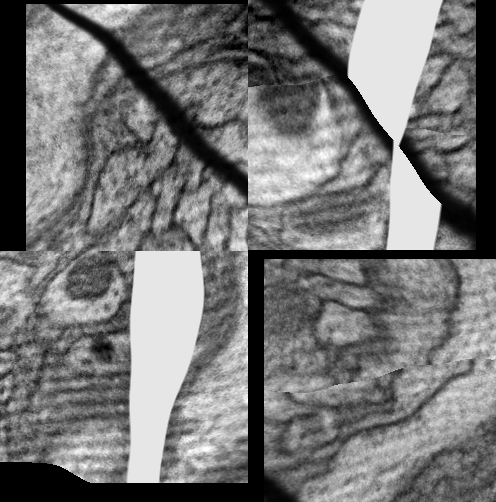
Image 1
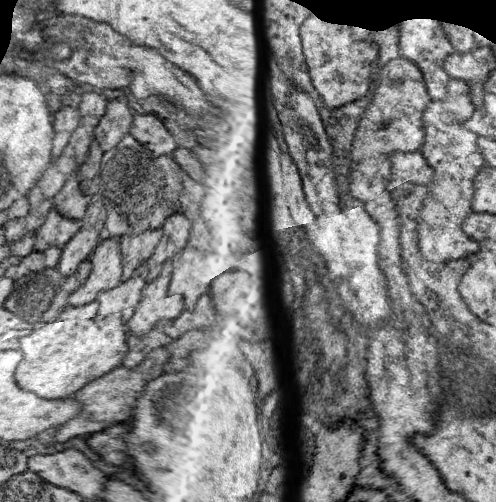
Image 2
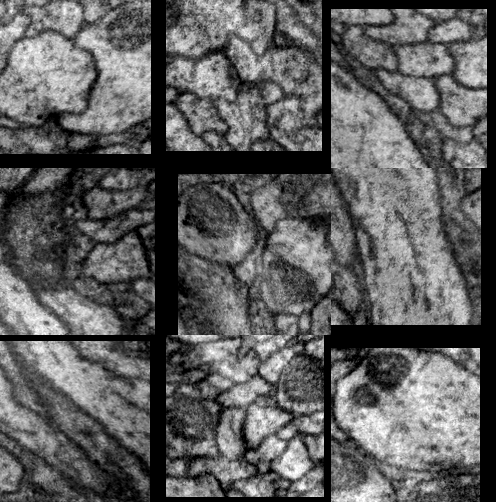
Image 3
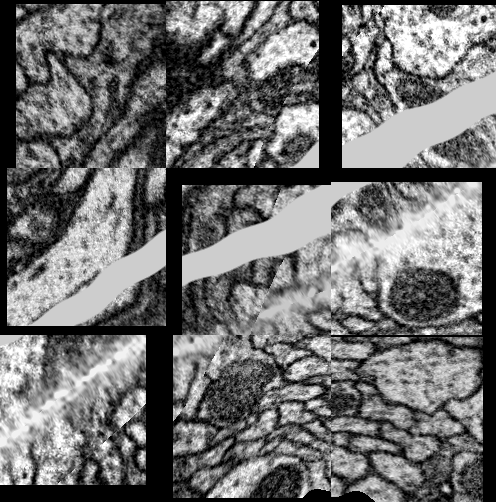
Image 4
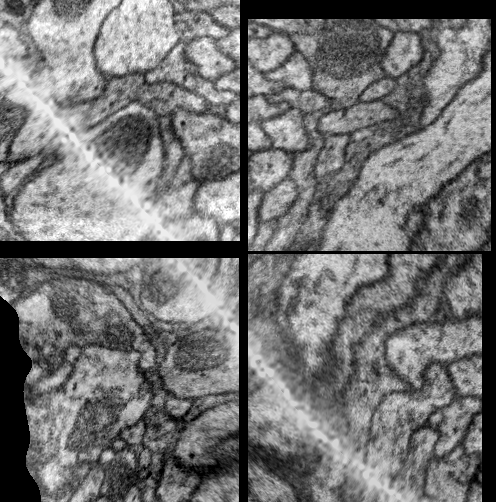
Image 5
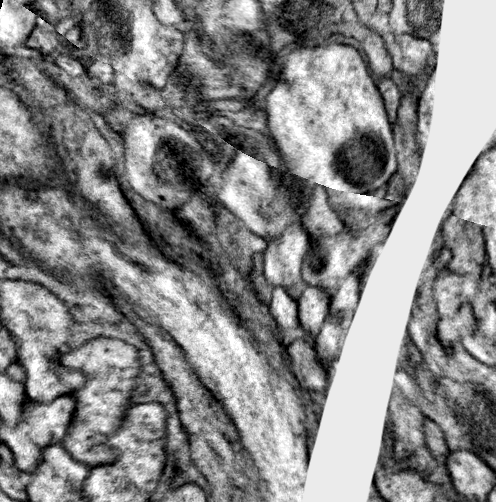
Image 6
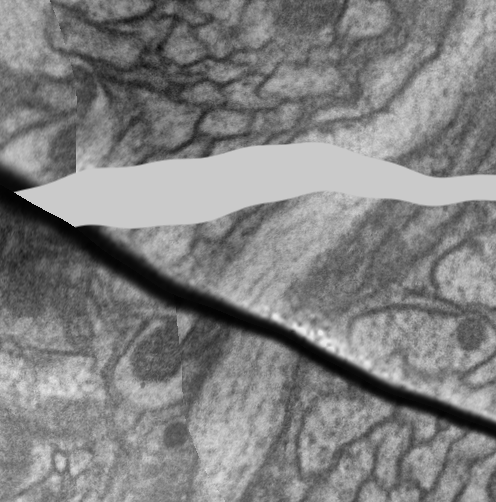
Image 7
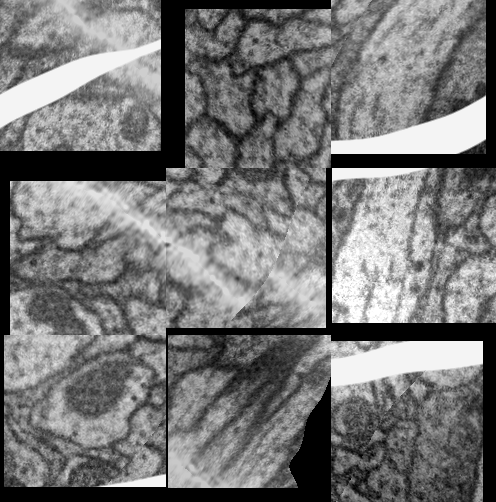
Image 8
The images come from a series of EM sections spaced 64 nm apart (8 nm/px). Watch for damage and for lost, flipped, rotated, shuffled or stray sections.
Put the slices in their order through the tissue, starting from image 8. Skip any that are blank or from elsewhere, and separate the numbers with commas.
8, 3, 7, 1, 6, 5, 2, 4

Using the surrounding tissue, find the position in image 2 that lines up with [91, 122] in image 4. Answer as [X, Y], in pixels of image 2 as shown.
[411, 239]

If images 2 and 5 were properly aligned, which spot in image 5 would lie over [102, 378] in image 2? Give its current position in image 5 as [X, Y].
[126, 78]

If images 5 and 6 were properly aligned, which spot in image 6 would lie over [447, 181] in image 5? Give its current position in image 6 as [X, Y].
[244, 458]

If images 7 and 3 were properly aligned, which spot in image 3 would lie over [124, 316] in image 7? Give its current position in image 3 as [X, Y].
[251, 183]

